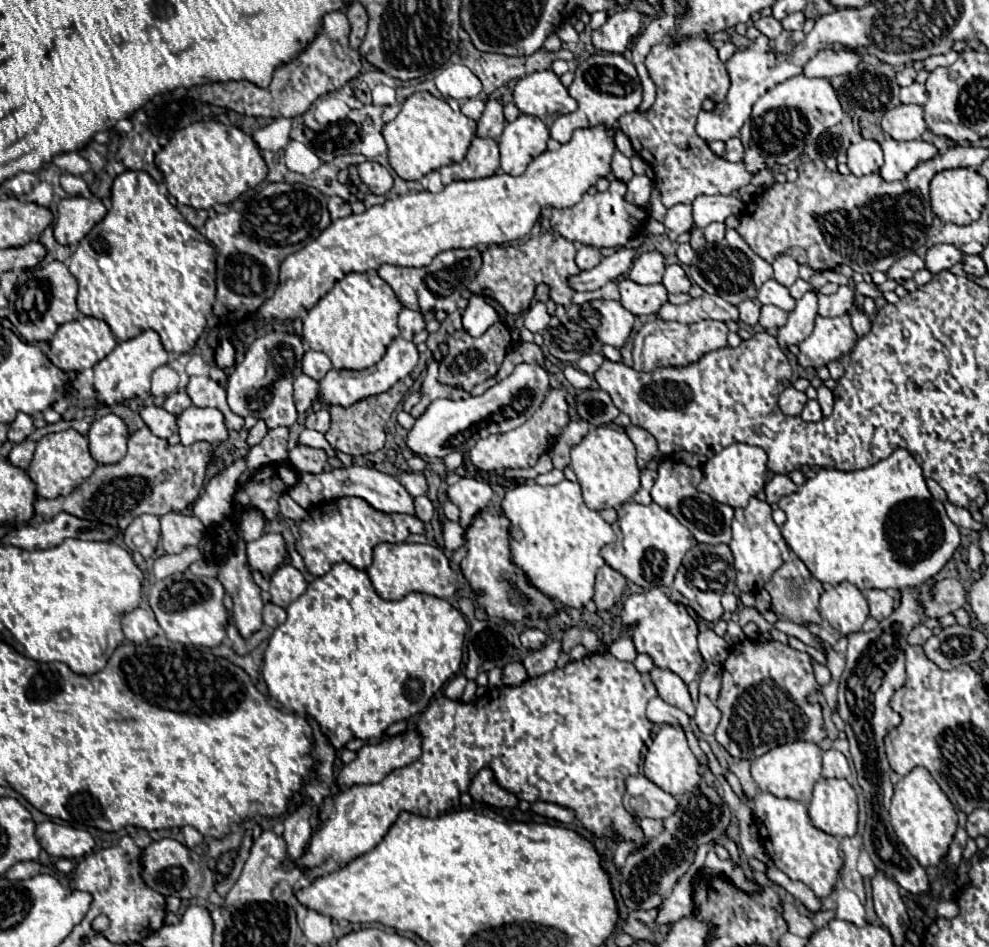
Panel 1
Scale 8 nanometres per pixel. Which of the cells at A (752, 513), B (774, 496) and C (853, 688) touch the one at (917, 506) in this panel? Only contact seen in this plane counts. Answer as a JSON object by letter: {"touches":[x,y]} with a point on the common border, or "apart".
{"A":{"touches":[785,541]},"B":{"touches":[787,495]},"C":{"touches":[922,584]}}

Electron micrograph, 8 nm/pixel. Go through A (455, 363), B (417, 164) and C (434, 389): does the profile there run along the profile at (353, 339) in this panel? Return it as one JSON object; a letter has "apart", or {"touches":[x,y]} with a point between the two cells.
{"A":"apart","B":"apart","C":"apart"}

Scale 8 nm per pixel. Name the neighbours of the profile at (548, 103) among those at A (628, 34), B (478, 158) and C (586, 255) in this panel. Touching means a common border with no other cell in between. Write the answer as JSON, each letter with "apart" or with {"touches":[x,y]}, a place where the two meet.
{"A":"apart","B":"apart","C":"apart"}

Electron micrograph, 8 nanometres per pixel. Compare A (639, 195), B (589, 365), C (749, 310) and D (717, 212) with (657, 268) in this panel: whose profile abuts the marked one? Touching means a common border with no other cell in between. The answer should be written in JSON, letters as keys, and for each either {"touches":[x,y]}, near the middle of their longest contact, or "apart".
{"A":"apart","B":"apart","C":"apart","D":"apart"}

